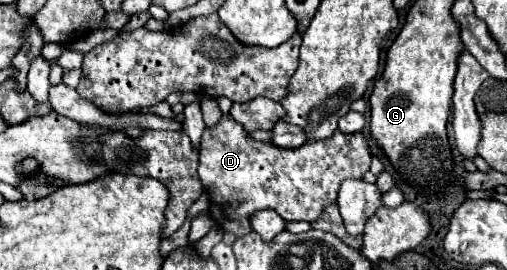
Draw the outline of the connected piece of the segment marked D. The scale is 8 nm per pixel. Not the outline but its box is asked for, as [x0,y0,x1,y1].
[197,115,371,237]

